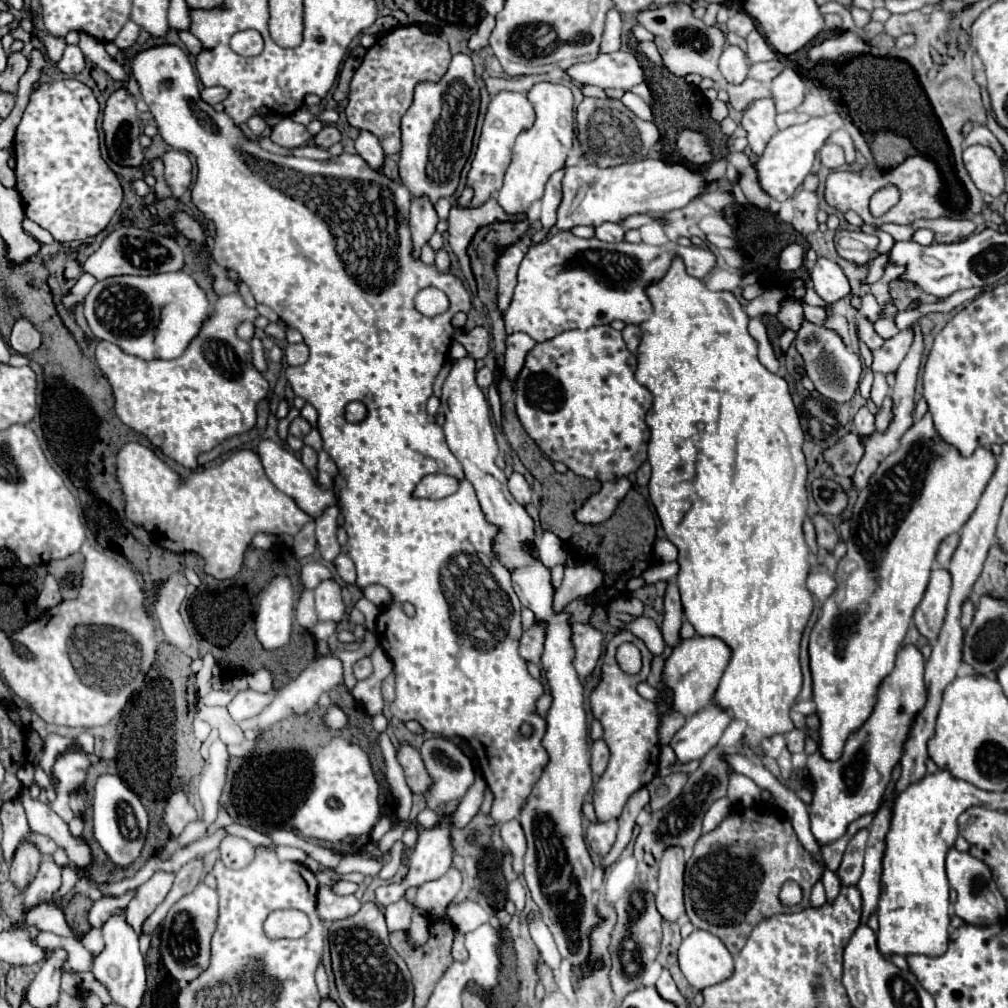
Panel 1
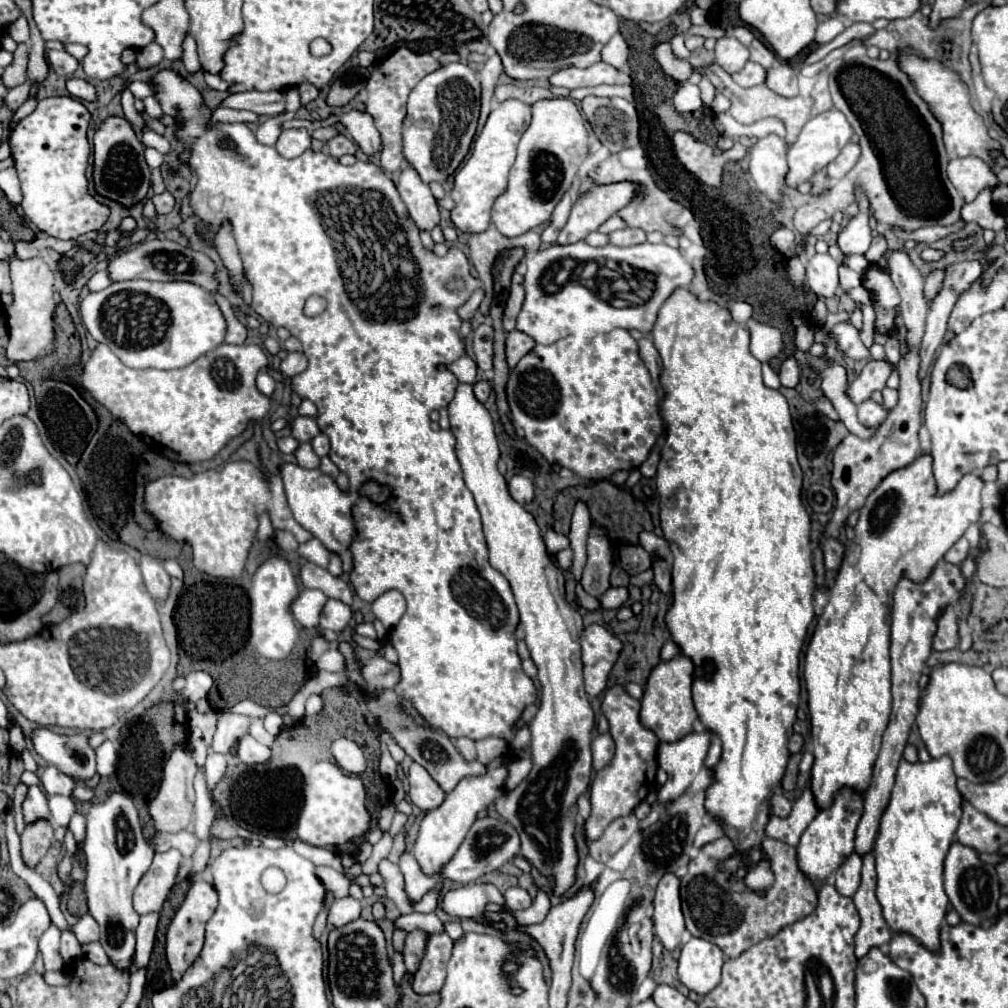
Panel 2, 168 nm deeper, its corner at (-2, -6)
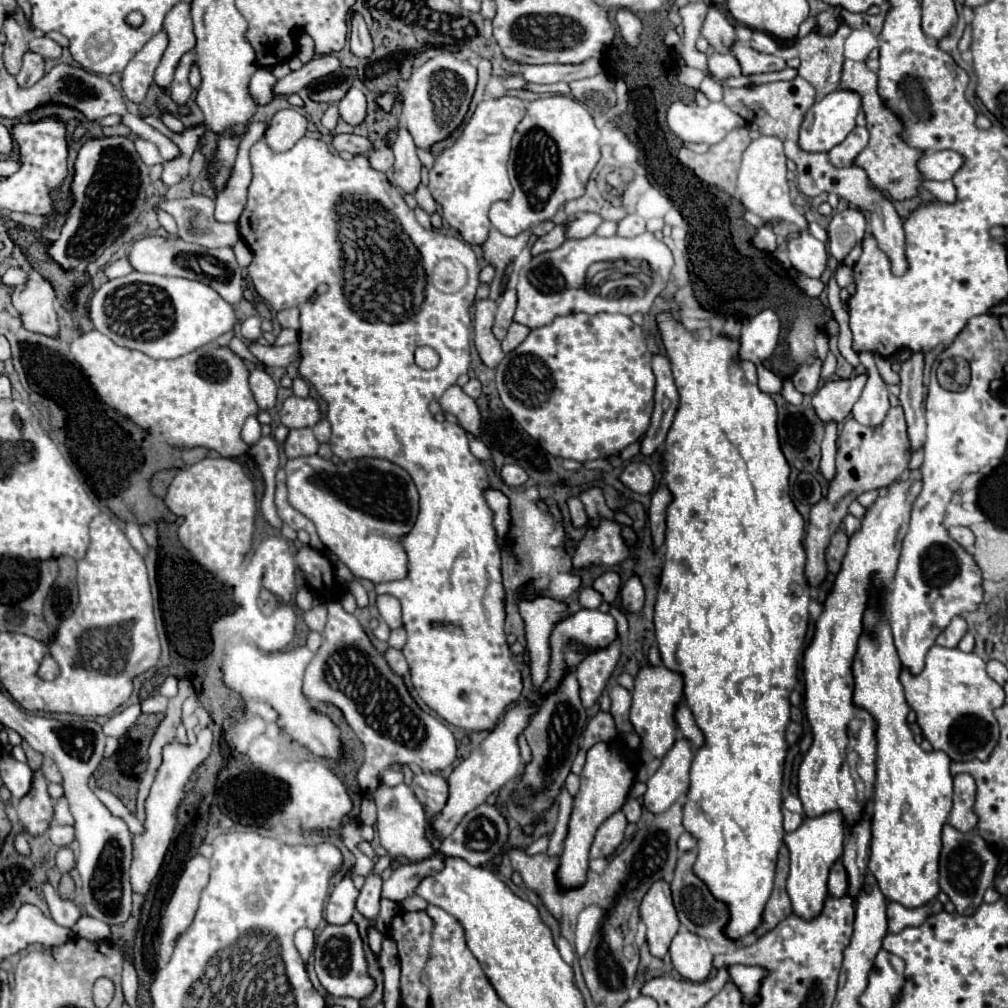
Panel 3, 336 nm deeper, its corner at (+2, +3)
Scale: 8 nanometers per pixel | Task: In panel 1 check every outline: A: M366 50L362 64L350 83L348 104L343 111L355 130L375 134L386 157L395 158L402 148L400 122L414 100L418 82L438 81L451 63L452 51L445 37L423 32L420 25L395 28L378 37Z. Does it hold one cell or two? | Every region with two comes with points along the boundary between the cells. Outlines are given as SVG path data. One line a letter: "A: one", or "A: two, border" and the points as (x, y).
A: one

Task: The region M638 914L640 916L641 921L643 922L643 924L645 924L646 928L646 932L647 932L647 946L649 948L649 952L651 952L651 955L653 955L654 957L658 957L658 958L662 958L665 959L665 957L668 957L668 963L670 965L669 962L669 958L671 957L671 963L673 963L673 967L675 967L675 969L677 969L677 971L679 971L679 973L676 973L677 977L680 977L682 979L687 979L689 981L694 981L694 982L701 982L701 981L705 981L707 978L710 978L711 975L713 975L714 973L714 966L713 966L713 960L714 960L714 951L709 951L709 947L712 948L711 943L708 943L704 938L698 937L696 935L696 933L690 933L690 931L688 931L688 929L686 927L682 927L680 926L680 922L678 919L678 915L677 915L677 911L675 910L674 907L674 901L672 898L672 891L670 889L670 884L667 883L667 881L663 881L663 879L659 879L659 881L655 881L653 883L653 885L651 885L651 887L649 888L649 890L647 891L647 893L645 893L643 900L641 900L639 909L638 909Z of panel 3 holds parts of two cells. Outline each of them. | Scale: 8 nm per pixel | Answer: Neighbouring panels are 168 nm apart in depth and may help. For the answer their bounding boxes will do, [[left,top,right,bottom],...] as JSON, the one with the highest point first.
[[638,881,680,959],[668,926,714,982]]

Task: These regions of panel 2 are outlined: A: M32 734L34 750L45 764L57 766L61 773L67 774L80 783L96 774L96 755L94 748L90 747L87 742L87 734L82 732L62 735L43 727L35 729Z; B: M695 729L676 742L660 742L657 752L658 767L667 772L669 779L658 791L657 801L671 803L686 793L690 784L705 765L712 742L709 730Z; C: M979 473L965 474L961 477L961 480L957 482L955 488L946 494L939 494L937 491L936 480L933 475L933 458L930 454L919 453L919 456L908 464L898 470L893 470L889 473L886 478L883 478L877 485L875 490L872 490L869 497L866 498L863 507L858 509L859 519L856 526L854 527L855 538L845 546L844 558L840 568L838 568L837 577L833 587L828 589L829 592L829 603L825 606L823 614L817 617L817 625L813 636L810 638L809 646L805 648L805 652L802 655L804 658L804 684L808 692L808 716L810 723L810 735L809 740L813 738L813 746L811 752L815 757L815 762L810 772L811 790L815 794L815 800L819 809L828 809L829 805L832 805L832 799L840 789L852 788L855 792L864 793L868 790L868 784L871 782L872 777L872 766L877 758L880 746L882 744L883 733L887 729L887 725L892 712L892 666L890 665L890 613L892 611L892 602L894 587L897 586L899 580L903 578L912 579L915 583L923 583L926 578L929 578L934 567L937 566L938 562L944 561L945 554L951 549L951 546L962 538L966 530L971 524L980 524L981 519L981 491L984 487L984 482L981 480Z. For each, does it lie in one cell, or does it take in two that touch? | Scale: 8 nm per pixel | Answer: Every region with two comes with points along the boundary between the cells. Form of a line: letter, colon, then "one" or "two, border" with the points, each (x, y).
A: one
B: one
C: one

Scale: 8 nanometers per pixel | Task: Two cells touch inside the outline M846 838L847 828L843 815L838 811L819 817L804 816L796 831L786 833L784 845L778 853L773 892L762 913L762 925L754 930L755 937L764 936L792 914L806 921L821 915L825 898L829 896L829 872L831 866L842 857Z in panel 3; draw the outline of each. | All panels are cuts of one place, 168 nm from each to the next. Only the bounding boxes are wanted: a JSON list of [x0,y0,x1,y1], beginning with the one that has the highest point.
[[784,811,847,921],[754,845,792,937]]

